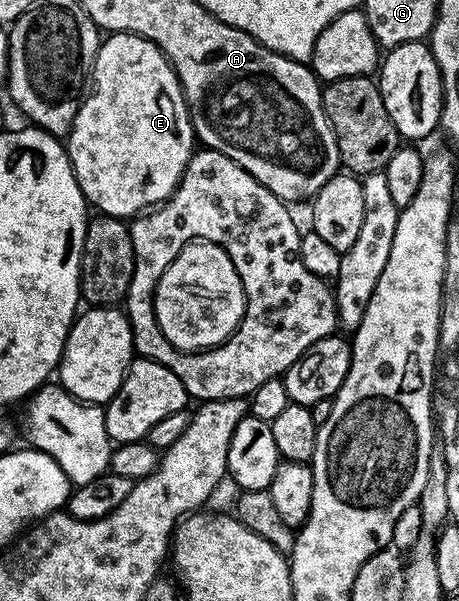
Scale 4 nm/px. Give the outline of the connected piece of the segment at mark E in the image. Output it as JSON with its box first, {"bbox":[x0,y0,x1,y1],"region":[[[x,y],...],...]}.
{"bbox":[66,32,194,218],"region":[[[114,32],[103,37],[92,66],[90,91],[80,101],[66,147],[78,186],[97,213],[132,218],[163,204],[172,195],[192,157],[194,133],[180,79],[154,42],[132,32]]]}

